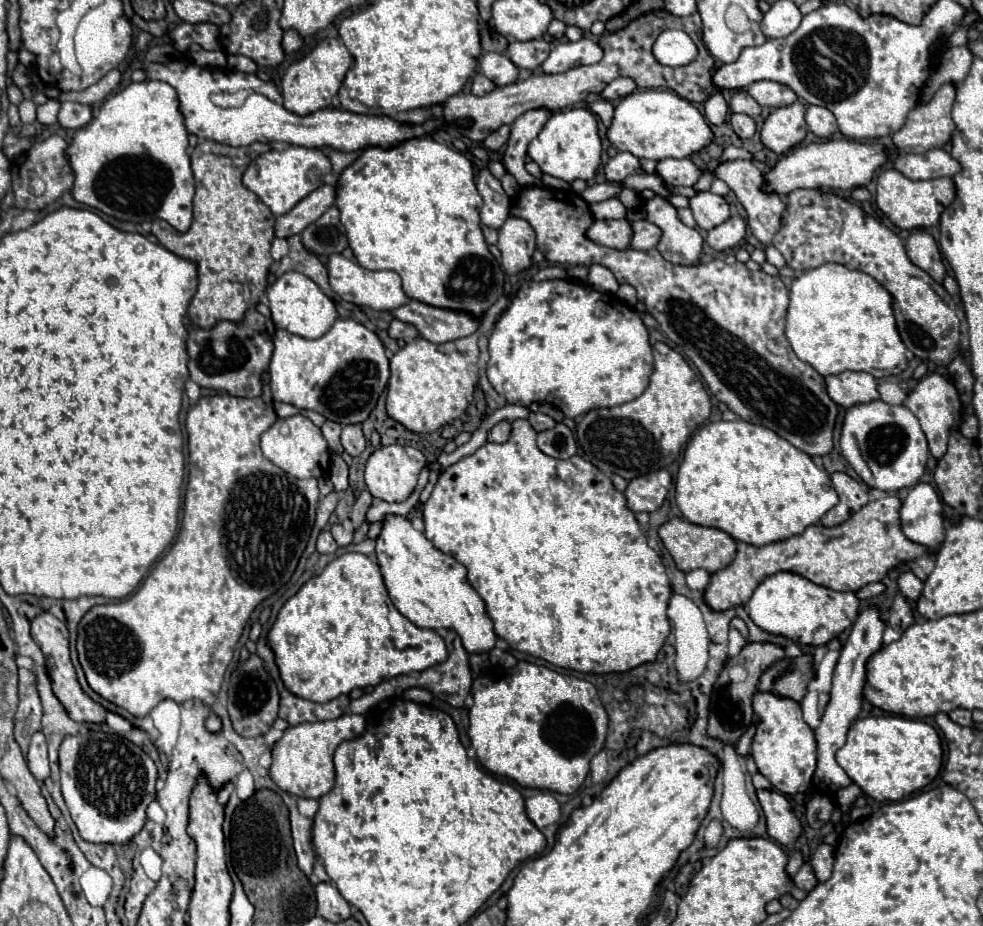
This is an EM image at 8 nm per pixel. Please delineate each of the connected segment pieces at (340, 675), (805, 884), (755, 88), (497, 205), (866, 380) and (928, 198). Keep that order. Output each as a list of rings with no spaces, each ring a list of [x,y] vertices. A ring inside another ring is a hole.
[[[349,552],[349,554],[341,554],[339,558],[335,558],[333,562],[329,562],[325,566],[325,570],[319,574],[319,576],[313,576],[311,580],[307,580],[301,590],[283,604],[283,608],[279,610],[277,614],[277,620],[273,624],[273,628],[269,630],[269,646],[273,648],[275,652],[275,662],[279,666],[279,674],[281,674],[281,680],[285,684],[285,688],[289,692],[293,692],[295,696],[299,698],[305,698],[305,700],[313,700],[313,702],[329,702],[329,700],[335,700],[337,696],[341,694],[349,694],[351,690],[355,688],[367,688],[367,686],[377,686],[389,678],[395,678],[399,674],[411,674],[411,672],[421,672],[425,668],[431,668],[433,664],[439,664],[441,660],[447,658],[447,648],[445,648],[445,640],[435,632],[435,630],[429,630],[429,628],[419,628],[415,626],[413,622],[409,622],[403,614],[399,614],[399,610],[391,604],[389,596],[387,596],[387,588],[383,584],[383,576],[381,576],[381,570],[379,570],[379,564],[375,560],[371,560],[369,556],[365,554],[355,554],[355,552]]]
[[[803,864],[801,870],[793,876],[793,882],[795,882],[795,886],[801,888],[801,890],[807,890],[807,892],[813,890],[813,888],[817,886],[817,878],[815,878],[815,872],[813,872],[811,864]]]
[[[753,82],[747,92],[761,104],[761,106],[769,106],[769,108],[781,108],[781,106],[789,106],[797,100],[797,94],[779,84],[779,82]]]
[[[481,168],[477,176],[477,190],[483,198],[481,222],[489,228],[501,228],[509,216],[511,206],[511,200],[501,188],[501,182],[487,168]]]
[[[841,372],[825,376],[825,388],[829,398],[843,408],[879,398],[877,380],[865,372]]]
[[[895,168],[883,170],[877,178],[877,206],[879,210],[901,230],[917,230],[937,226],[941,212],[953,202],[955,184],[951,178],[933,178],[933,180],[909,180]]]

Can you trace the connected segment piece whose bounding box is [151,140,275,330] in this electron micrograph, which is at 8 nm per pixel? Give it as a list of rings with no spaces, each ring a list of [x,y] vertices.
[[[215,140],[199,142],[199,146],[191,154],[191,168],[193,168],[195,188],[197,188],[195,198],[193,198],[193,224],[191,224],[191,228],[183,234],[183,232],[177,232],[171,224],[167,224],[161,218],[153,220],[151,232],[155,234],[159,244],[163,244],[167,250],[171,250],[173,254],[177,254],[181,258],[197,262],[197,266],[199,266],[197,294],[193,296],[189,312],[187,312],[187,316],[195,328],[209,330],[219,320],[241,322],[243,314],[249,308],[255,308],[259,304],[261,296],[265,294],[269,266],[273,264],[269,250],[271,250],[271,240],[275,238],[275,234],[273,234],[275,216],[251,190],[247,190],[243,186],[241,176],[243,176],[245,168],[249,166],[249,162],[267,150],[269,150],[269,144],[261,144],[261,142],[255,142],[247,148],[245,146],[235,148],[235,146],[219,144]]]

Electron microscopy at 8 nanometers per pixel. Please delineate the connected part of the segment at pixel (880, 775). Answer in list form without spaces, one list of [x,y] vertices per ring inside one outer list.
[[[867,716],[849,728],[845,746],[837,750],[837,762],[867,796],[879,802],[897,802],[925,788],[939,774],[943,750],[937,730],[921,720]]]

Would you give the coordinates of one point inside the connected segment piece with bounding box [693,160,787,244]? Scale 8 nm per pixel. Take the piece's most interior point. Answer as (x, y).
(764, 209)

